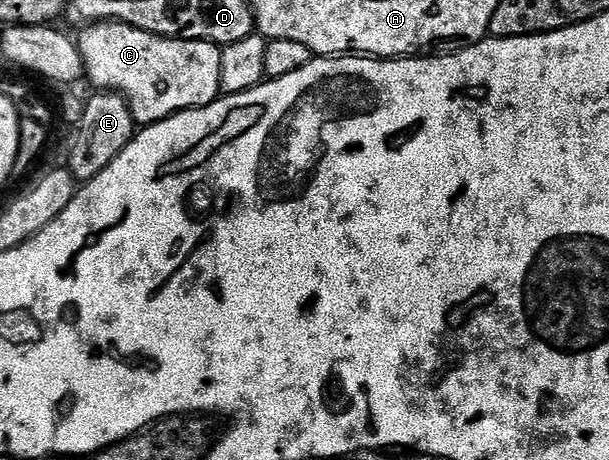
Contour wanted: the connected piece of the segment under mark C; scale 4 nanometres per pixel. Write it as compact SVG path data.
M105 20L102 24L91 24L80 29L81 36L76 37L77 49L81 52L81 57L85 63L85 76L94 85L97 90L108 90L111 92L120 92L125 100L131 106L133 119L138 125L148 126L150 124L158 124L161 120L166 120L169 116L173 116L176 112L185 112L189 108L206 108L210 102L218 99L222 95L221 91L221 48L212 44L209 40L176 40L175 38L163 38L151 34L147 30L139 30L135 26L127 26L120 24L114 20Z

